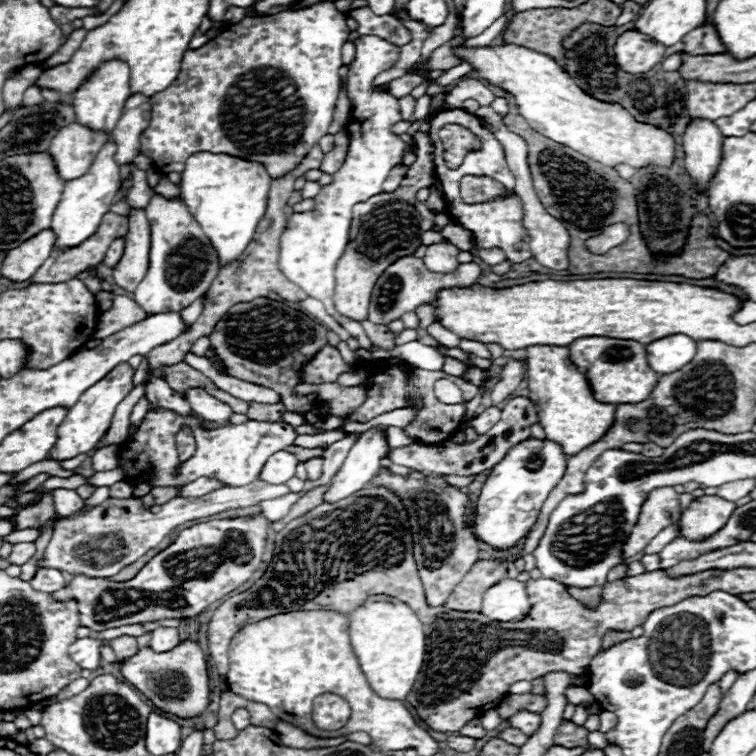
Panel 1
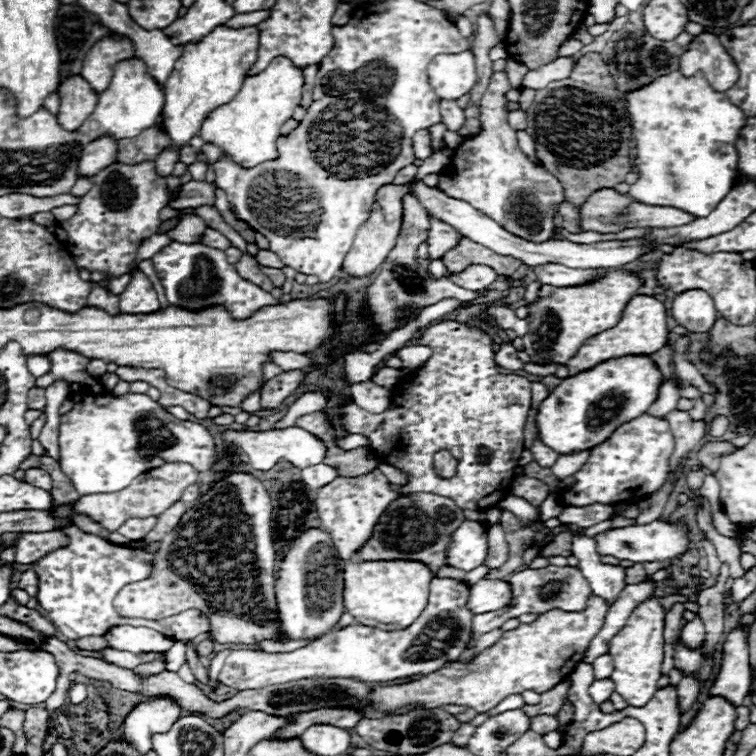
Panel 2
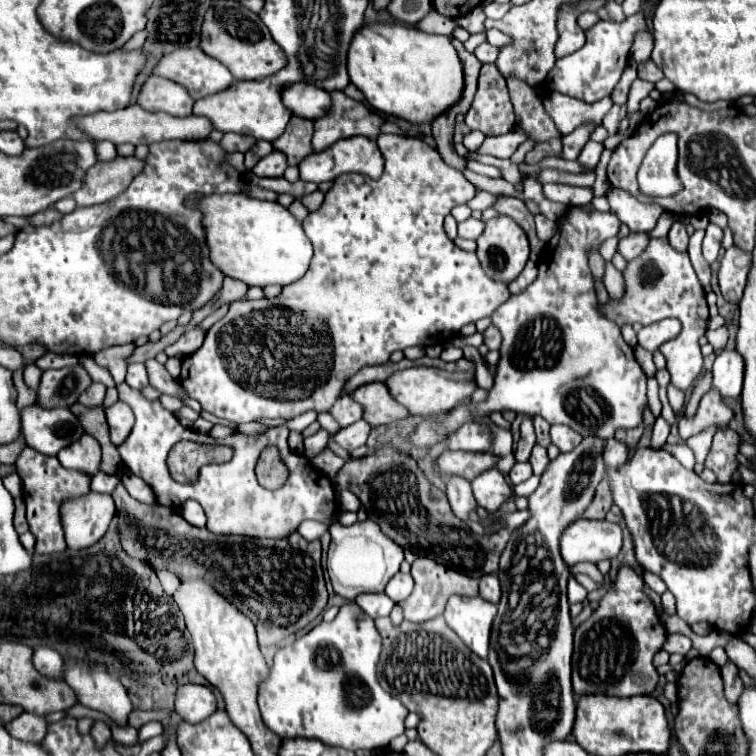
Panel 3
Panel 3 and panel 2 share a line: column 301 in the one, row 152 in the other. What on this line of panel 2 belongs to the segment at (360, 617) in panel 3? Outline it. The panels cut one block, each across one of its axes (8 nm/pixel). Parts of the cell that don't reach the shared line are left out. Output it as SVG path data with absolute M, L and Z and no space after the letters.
M680 72L660 76L660 80L654 80L648 88L630 92L626 102L636 140L636 166L640 174L638 182L630 186L628 196L650 206L674 206L698 218L710 214L734 184L734 168L738 164L736 140L738 132L746 126L746 114L732 104L726 94L714 92L700 74L692 78L686 78Z

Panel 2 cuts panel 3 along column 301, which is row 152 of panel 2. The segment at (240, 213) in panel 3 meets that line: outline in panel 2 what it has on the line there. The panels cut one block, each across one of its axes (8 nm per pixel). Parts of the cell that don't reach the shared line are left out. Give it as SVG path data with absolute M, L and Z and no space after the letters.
M280 56L278 60L272 60L264 72L246 78L234 100L216 108L216 112L204 120L198 136L220 148L242 168L254 168L266 160L274 160L278 158L276 138L280 136L282 124L292 118L294 108L300 104L302 86L302 70L290 64L288 58Z

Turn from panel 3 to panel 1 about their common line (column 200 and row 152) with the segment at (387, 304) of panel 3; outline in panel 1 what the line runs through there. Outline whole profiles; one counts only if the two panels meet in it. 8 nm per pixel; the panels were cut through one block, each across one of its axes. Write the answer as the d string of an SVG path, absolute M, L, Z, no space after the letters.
M360 36L354 44L356 56L348 68L346 78L348 100L354 106L350 108L346 126L350 134L346 160L342 168L332 174L332 182L328 186L322 186L320 192L314 196L314 210L292 214L288 218L284 236L280 238L280 268L286 274L286 278L298 284L308 296L320 300L330 316L340 318L340 324L350 332L350 336L358 338L360 346L368 350L370 340L366 338L360 322L338 316L334 308L334 266L348 244L352 206L382 192L382 182L386 180L388 172L394 166L402 164L406 144L398 134L392 132L392 126L396 122L402 122L398 98L392 96L386 86L372 84L380 72L390 70L396 64L400 48L388 44L388 40L380 40L380 36Z

